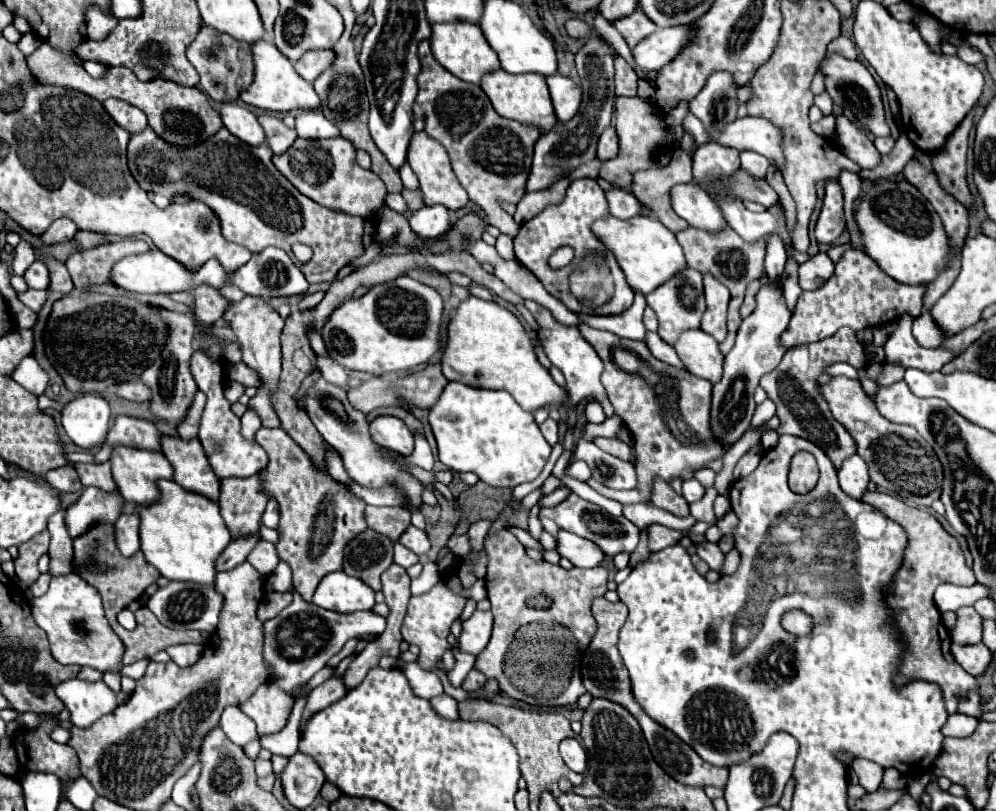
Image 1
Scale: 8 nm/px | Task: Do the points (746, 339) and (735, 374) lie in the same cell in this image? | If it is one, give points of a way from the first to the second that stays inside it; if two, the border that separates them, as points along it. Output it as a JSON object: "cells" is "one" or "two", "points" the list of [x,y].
{"cells":"one","points":[[737,356]]}

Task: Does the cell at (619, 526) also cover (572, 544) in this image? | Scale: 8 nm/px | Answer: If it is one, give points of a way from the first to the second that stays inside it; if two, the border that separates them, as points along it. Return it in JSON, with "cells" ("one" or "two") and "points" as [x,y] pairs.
{"cells":"two","points":[[560,529],[565,529],[570,533],[575,533],[578,537],[583,537],[596,543],[607,556]]}

